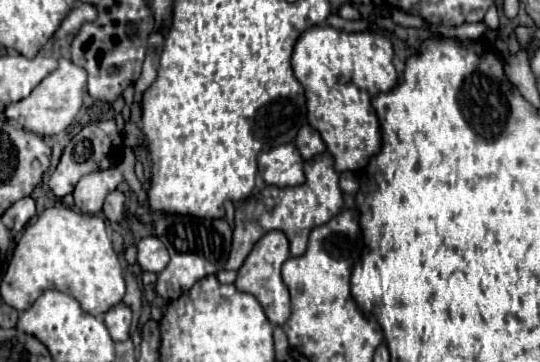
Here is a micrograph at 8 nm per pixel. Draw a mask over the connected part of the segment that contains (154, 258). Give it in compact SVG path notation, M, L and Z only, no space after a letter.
M145 237L137 243L137 263L143 271L161 273L169 263L169 253L157 237Z

